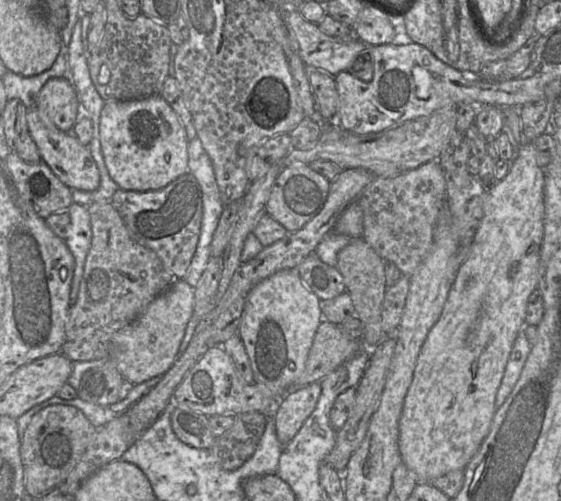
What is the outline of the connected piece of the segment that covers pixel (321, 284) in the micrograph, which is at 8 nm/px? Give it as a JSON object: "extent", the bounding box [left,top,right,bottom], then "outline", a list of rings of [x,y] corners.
{"extent":[296,253,346,300],"outline":[[[314,253],[307,256],[297,266],[296,271],[306,287],[319,300],[332,300],[346,291],[346,286],[339,270],[322,262]]]}

